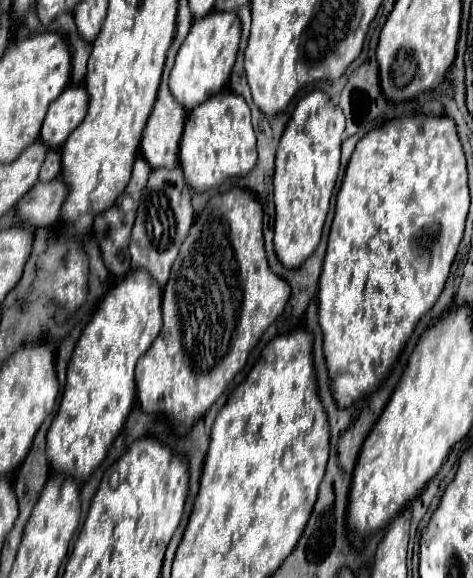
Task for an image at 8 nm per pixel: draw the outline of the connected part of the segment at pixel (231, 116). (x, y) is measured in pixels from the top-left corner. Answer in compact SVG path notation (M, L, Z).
M222 90L206 100L206 104L188 112L180 142L180 166L192 190L206 192L220 186L230 176L244 176L254 168L256 158L256 136L250 122L250 108L242 96L232 90Z

